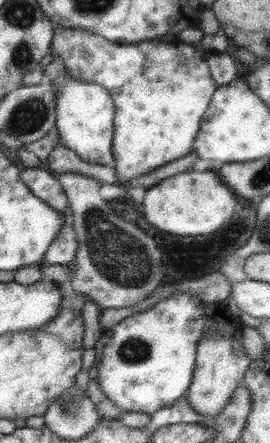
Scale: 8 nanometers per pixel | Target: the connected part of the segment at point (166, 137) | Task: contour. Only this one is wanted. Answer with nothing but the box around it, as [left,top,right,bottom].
[51,25,218,186]

